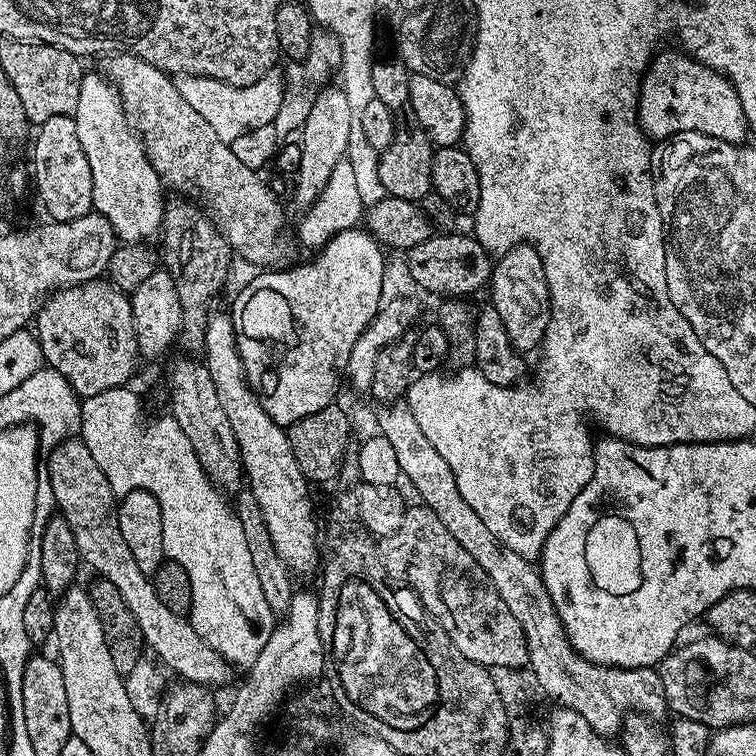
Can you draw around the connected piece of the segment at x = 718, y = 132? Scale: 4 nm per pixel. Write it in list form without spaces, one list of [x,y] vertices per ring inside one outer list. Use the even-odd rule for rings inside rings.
[[[684,50],[657,51],[653,55],[640,84],[638,123],[645,136],[656,142],[679,132],[701,132],[731,144],[745,143],[750,136],[742,102],[731,80],[723,72],[715,72],[700,60],[693,60]]]

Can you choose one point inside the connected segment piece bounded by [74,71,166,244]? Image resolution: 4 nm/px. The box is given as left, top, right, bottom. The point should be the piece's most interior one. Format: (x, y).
(127, 190)

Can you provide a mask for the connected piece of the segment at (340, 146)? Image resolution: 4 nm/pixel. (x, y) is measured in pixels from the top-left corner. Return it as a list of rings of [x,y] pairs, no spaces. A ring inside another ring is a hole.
[[[327,86],[315,93],[316,101],[304,120],[304,137],[298,140],[302,150],[300,166],[294,173],[296,179],[296,204],[300,210],[307,210],[322,194],[336,164],[345,159],[350,138],[350,122],[354,113],[350,102],[346,102],[343,87]]]

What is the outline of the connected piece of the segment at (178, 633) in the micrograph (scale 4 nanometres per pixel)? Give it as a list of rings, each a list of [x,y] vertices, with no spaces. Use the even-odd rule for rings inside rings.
[[[69,438],[63,440],[57,448],[47,453],[46,467],[52,493],[56,499],[59,515],[64,516],[74,532],[74,539],[80,551],[81,561],[96,571],[97,577],[114,582],[118,594],[122,594],[122,602],[130,606],[130,614],[138,622],[144,635],[145,645],[156,651],[159,663],[169,673],[177,672],[180,680],[189,680],[195,684],[207,684],[209,688],[219,689],[219,684],[228,684],[232,680],[233,665],[218,654],[194,630],[194,626],[185,617],[174,614],[167,606],[162,606],[158,594],[154,590],[151,579],[142,570],[138,570],[138,562],[134,562],[134,554],[130,554],[130,546],[126,546],[126,538],[122,538],[122,530],[118,530],[118,496],[114,485],[106,482],[106,474],[94,462],[94,454],[86,450],[83,440]]]

